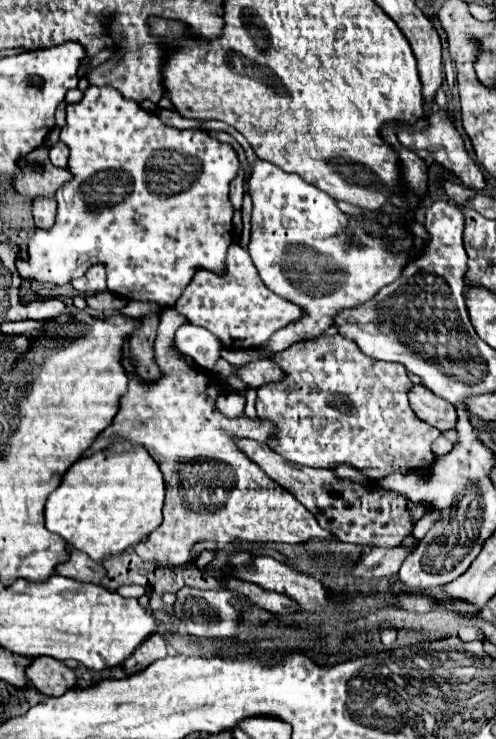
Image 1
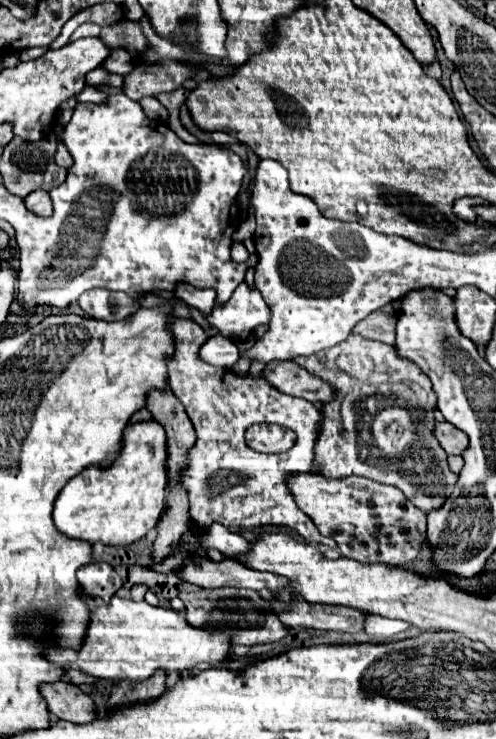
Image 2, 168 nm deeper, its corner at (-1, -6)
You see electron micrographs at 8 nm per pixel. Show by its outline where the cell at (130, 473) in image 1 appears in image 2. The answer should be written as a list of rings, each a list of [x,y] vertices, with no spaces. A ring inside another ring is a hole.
[[[155,420],[127,426],[123,434],[121,450],[109,466],[105,468],[89,466],[83,472],[79,472],[75,478],[71,478],[67,486],[61,490],[53,508],[53,522],[57,530],[69,538],[85,540],[89,544],[101,542],[105,546],[129,546],[141,540],[151,528],[157,526],[165,510],[165,490],[167,490],[165,458],[167,458],[165,430]]]

